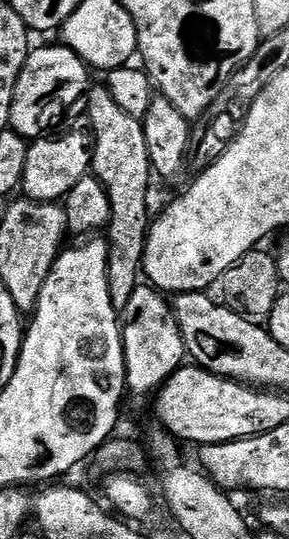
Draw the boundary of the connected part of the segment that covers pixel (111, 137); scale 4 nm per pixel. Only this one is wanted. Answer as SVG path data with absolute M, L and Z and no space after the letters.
M105 86L92 87L85 97L86 104L89 128L95 138L95 157L91 163L93 175L103 183L111 207L111 219L105 229L105 239L111 249L109 294L115 309L121 310L129 302L133 290L141 284L143 251L149 227L147 195L151 192L153 169L142 120L133 118L133 114L125 114L125 110L113 102L113 94L109 94Z

